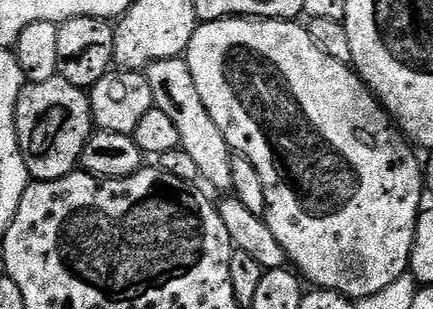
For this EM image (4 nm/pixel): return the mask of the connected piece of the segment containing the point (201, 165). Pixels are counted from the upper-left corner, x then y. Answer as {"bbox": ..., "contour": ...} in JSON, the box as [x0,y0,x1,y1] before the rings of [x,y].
{"bbox":[146,59,234,193],"contour":[[[187,59],[159,60],[146,70],[150,90],[154,94],[154,105],[163,110],[178,129],[180,147],[190,154],[190,158],[200,171],[200,180],[210,187],[227,193],[232,187],[230,162],[234,155],[226,138],[222,138],[222,130],[214,126],[214,118],[206,114],[206,106],[202,106],[202,97],[198,95],[198,86],[194,86],[194,74],[190,74]]]}

